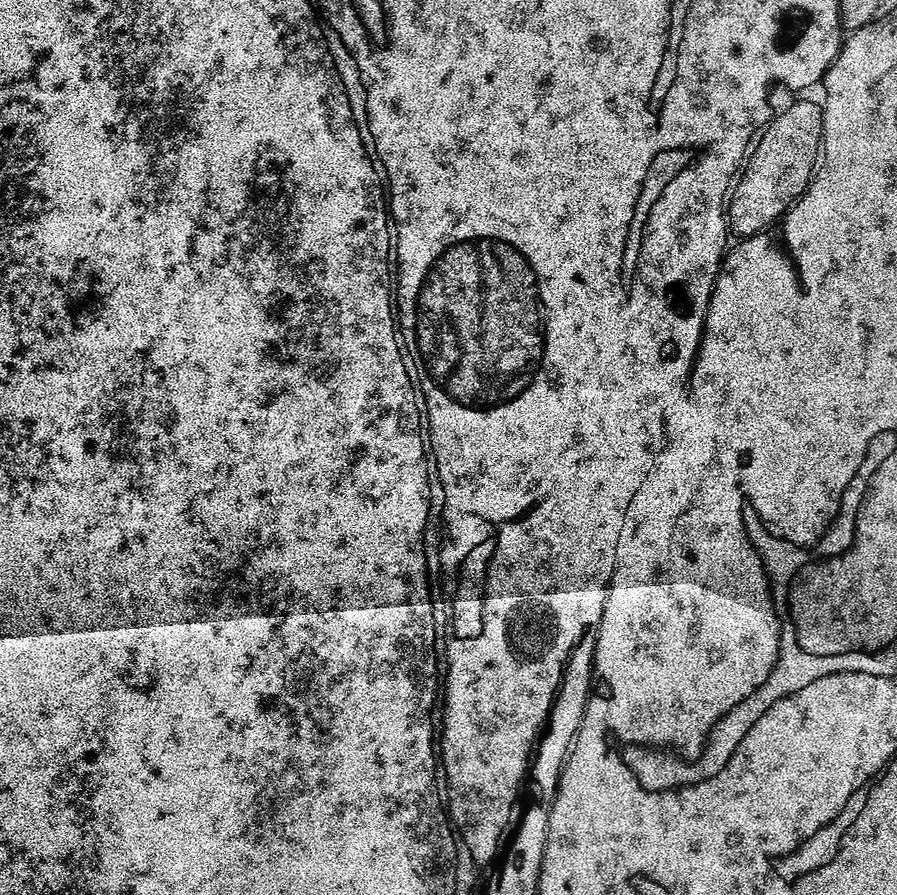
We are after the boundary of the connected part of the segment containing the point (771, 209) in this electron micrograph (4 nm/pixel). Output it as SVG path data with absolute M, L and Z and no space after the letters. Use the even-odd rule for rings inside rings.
M800 98L784 113L773 115L772 123L759 133L750 155L733 183L726 204L728 226L736 238L761 236L775 229L812 185L822 159L824 109L819 103Z

